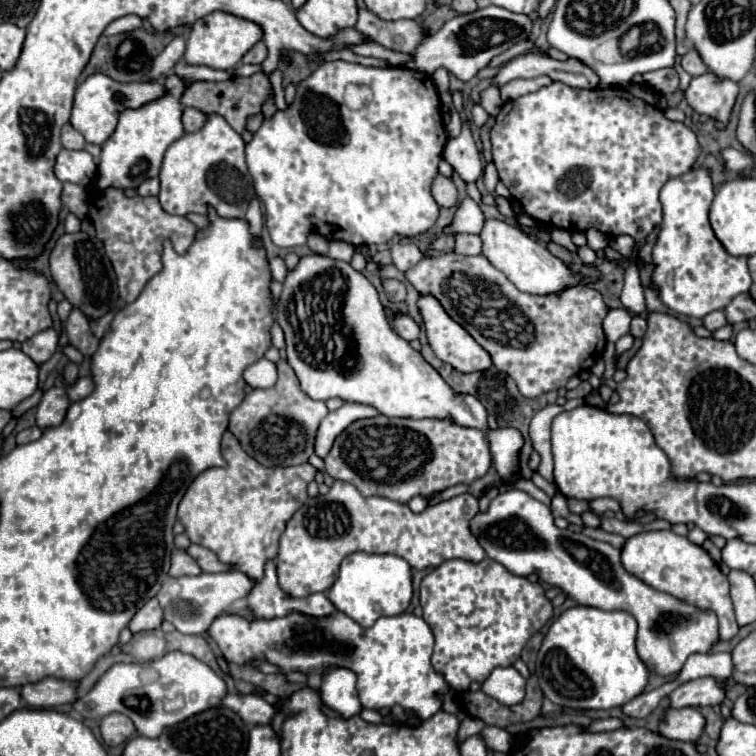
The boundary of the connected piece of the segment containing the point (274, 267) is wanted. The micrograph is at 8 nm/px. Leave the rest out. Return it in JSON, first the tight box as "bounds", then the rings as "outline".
{"bounds":[268,256,288,282],"outline":[[[274,256],[274,258],[268,260],[268,266],[270,266],[270,272],[272,272],[272,278],[278,280],[278,282],[282,282],[284,276],[286,276],[286,272],[288,272],[288,268],[286,268],[286,264],[284,264],[284,258]]]}

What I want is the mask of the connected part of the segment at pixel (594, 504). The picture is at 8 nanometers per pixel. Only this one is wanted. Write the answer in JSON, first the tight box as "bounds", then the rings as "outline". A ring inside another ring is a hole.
{"bounds":[588,498,620,514],"outline":[[[596,498],[596,500],[590,500],[588,506],[590,506],[590,510],[596,512],[596,514],[602,514],[602,512],[606,512],[606,510],[612,510],[612,512],[620,510],[618,502],[612,500],[612,498]]]}

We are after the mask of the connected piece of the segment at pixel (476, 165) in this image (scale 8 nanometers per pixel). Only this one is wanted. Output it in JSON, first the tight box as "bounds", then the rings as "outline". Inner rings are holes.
{"bounds":[442,120,482,182],"outline":[[[468,120],[462,122],[460,135],[448,140],[442,158],[460,174],[464,182],[476,182],[482,176],[482,160]]]}

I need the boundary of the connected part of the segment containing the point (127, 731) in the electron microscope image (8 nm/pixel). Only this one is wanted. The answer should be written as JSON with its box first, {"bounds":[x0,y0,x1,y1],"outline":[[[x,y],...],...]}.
{"bounds":[100,712,136,746],"outline":[[[114,712],[114,714],[108,714],[106,718],[102,718],[102,722],[100,722],[102,740],[108,746],[118,746],[118,744],[126,742],[128,738],[134,736],[134,732],[136,732],[134,722],[124,714]]]}

